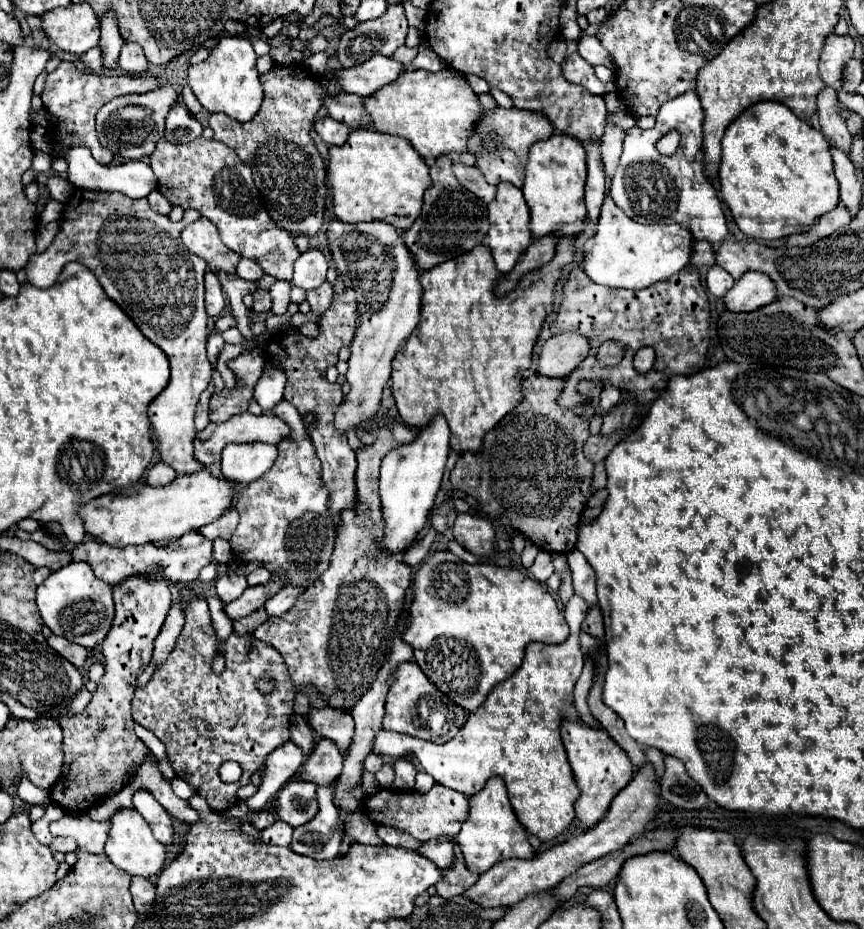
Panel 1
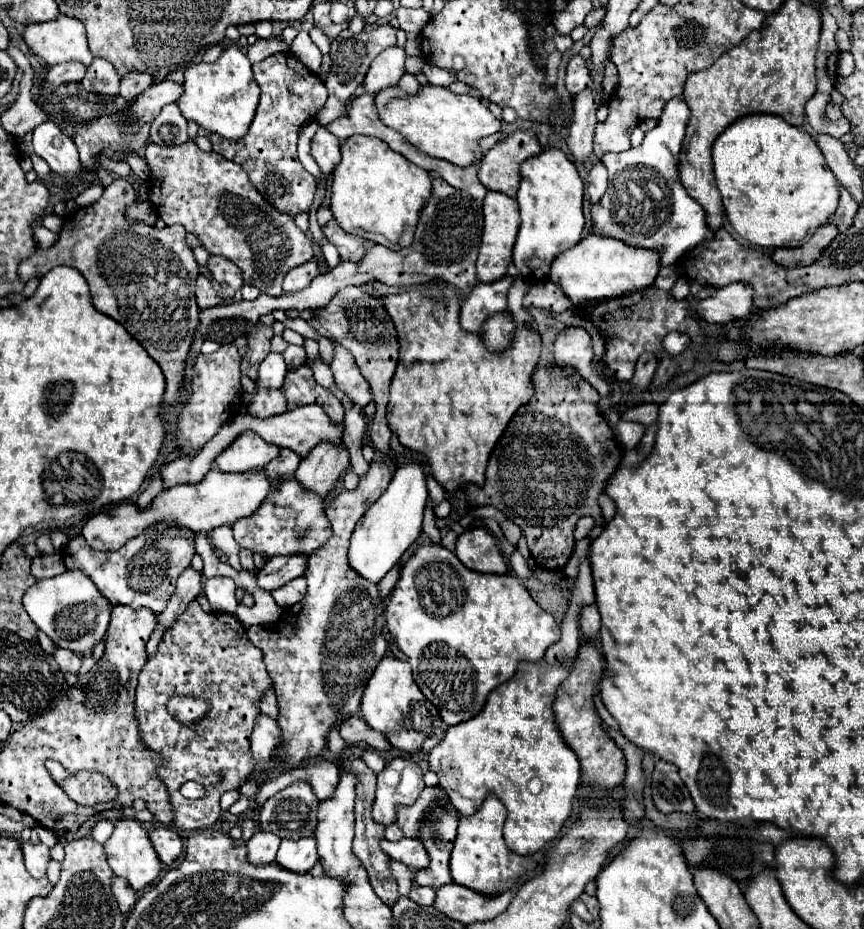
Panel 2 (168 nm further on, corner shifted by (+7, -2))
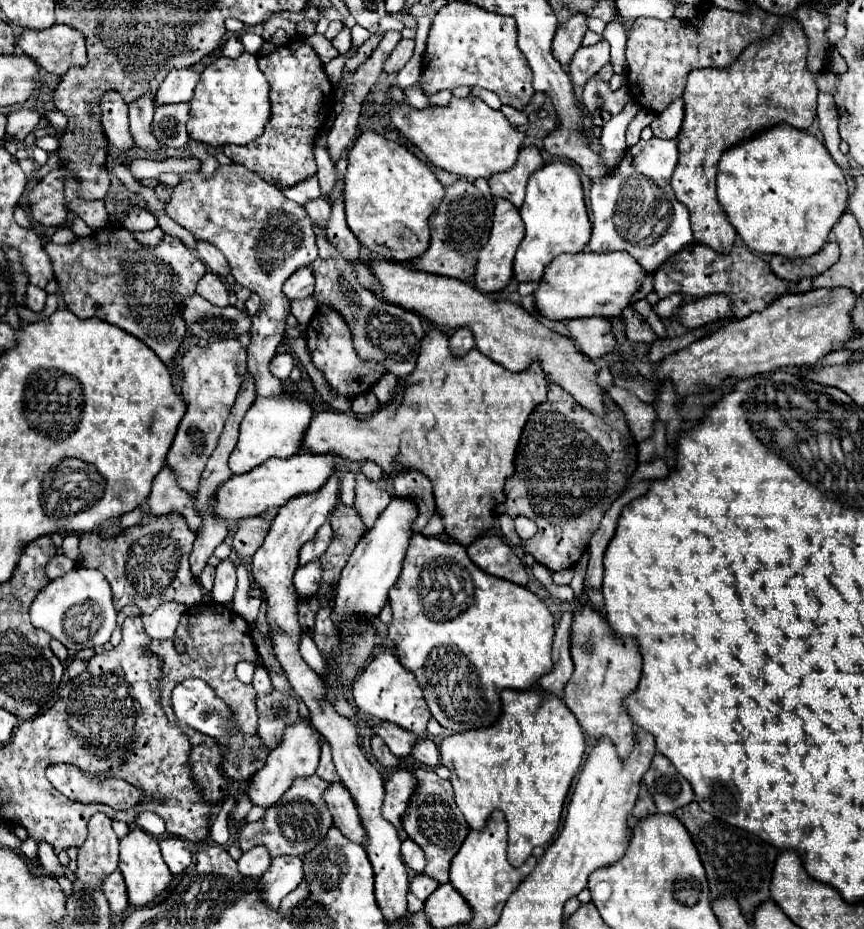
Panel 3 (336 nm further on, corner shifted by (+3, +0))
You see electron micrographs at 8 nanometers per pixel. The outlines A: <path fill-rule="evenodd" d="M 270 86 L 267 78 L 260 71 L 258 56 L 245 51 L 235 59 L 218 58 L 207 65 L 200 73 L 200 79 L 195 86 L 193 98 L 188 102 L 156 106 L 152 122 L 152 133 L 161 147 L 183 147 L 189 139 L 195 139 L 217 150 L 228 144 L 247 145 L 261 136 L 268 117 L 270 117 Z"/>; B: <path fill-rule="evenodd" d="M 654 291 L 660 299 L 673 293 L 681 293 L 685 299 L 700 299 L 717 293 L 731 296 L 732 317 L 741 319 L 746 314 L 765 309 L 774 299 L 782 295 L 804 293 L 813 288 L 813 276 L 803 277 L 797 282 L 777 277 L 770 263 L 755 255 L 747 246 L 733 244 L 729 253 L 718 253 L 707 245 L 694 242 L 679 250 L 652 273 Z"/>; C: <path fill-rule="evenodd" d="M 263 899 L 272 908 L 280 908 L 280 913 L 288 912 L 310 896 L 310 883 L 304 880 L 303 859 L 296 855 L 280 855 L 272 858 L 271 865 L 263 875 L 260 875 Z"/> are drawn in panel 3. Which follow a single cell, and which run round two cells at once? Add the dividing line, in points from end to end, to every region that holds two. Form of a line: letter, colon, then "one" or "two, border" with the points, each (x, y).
A: two, border (188, 102), (189, 109), (185, 128), (190, 138)
B: one
C: two, border (304, 880), (280, 901), (280, 907)

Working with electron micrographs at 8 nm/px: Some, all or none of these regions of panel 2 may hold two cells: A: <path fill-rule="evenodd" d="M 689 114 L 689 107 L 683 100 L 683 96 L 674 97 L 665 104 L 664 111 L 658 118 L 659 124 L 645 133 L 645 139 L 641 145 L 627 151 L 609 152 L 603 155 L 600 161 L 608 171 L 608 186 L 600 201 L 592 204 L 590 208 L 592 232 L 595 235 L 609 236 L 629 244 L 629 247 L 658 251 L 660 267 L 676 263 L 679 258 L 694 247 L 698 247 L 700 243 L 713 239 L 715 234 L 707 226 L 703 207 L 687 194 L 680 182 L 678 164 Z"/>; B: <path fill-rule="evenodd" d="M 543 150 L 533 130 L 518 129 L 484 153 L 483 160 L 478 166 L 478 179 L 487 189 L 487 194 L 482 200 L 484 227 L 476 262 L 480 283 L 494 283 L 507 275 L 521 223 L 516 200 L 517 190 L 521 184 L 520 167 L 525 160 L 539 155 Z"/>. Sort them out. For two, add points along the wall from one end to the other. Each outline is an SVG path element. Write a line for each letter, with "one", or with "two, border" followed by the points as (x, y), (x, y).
A: one
B: two, border (487, 190), (504, 192), (515, 198)

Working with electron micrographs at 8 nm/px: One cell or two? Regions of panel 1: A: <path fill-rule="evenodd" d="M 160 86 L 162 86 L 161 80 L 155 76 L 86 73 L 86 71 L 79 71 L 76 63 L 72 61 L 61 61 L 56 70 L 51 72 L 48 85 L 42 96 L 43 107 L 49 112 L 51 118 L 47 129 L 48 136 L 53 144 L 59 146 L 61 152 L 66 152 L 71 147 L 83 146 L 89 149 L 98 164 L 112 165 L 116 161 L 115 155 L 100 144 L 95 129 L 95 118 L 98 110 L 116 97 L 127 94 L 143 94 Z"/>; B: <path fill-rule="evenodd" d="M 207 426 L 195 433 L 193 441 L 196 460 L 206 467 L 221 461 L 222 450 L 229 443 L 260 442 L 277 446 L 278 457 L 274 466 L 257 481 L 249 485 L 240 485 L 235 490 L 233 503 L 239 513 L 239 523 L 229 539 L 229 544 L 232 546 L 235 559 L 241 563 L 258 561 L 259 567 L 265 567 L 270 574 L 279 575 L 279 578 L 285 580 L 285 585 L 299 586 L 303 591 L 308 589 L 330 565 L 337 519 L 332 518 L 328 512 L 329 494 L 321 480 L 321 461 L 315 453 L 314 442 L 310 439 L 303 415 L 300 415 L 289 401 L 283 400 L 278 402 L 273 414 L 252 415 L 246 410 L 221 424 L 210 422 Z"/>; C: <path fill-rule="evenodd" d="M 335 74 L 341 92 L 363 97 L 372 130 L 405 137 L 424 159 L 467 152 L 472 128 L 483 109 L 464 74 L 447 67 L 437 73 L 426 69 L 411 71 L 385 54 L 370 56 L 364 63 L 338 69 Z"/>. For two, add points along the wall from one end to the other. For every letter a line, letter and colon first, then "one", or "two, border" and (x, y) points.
A: one
B: two, border (273, 414), (289, 430), (289, 434), (282, 438), (277, 443), (277, 446)
C: two, border (406, 69), (388, 84), (381, 86), (363, 98)

